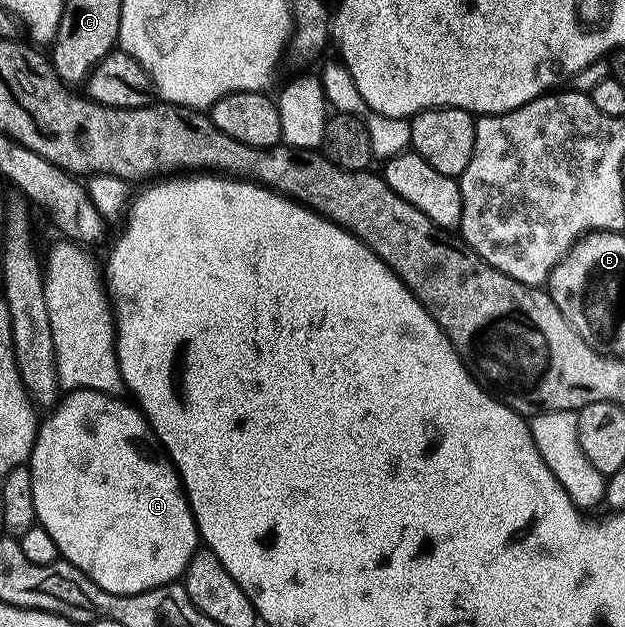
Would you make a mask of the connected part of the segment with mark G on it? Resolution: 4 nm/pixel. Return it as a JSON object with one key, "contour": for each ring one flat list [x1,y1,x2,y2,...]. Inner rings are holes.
{"contour":[[69,391,56,402,54,407,46,412,46,415,47,420,44,423,42,420,38,424,35,444,29,460,31,480,33,481,33,509,38,526,43,527,45,533,49,533,49,537,53,537,53,541,57,541,60,556,70,556,75,561,83,561,79,559,87,558,95,559,95,563,83,561,78,566,81,573,85,573,90,579,94,579,97,585,101,585,101,589,105,589,109,593,132,595,160,587,166,583,176,582,186,572,189,561,194,557,201,540,195,518,191,512,191,506,187,504,187,494,182,489,175,466,172,465,171,458,167,456,163,446,159,444,159,439,153,433,153,429,142,411,134,402,123,397,106,395,100,391]]}

